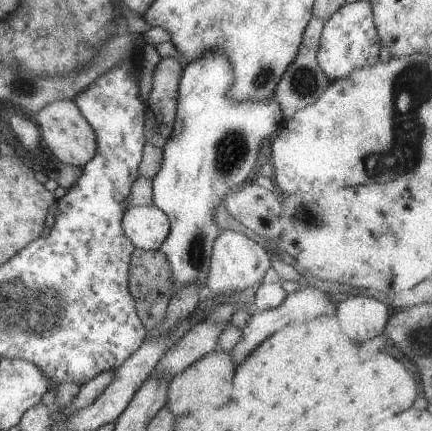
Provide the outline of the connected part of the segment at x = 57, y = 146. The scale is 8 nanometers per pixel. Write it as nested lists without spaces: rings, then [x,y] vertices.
[[[73,100],[54,101],[47,104],[42,110],[31,116],[40,130],[52,154],[64,162],[65,165],[82,168],[91,158],[94,158],[97,149],[97,138],[94,129],[80,112]]]

